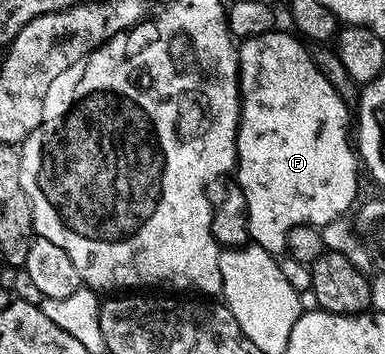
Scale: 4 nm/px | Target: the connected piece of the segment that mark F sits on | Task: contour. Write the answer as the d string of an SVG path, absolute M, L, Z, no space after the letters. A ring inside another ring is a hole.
M272 30L260 36L249 38L242 41L237 48L239 54L239 136L235 140L237 173L239 172L237 186L245 194L247 221L249 222L249 234L251 235L250 243L254 247L263 248L266 252L272 254L286 253L287 235L289 230L293 230L293 226L301 226L302 224L322 226L346 217L348 215L346 212L349 211L348 213L350 213L356 203L355 195L359 192L359 172L361 176L361 164L357 159L356 149L353 147L349 128L347 132L349 105L339 97L337 90L333 90L333 86L325 78L325 74L321 74L321 70L315 65L312 53L310 51L306 52L302 48L304 45L290 31L288 31L289 33L279 31Z

